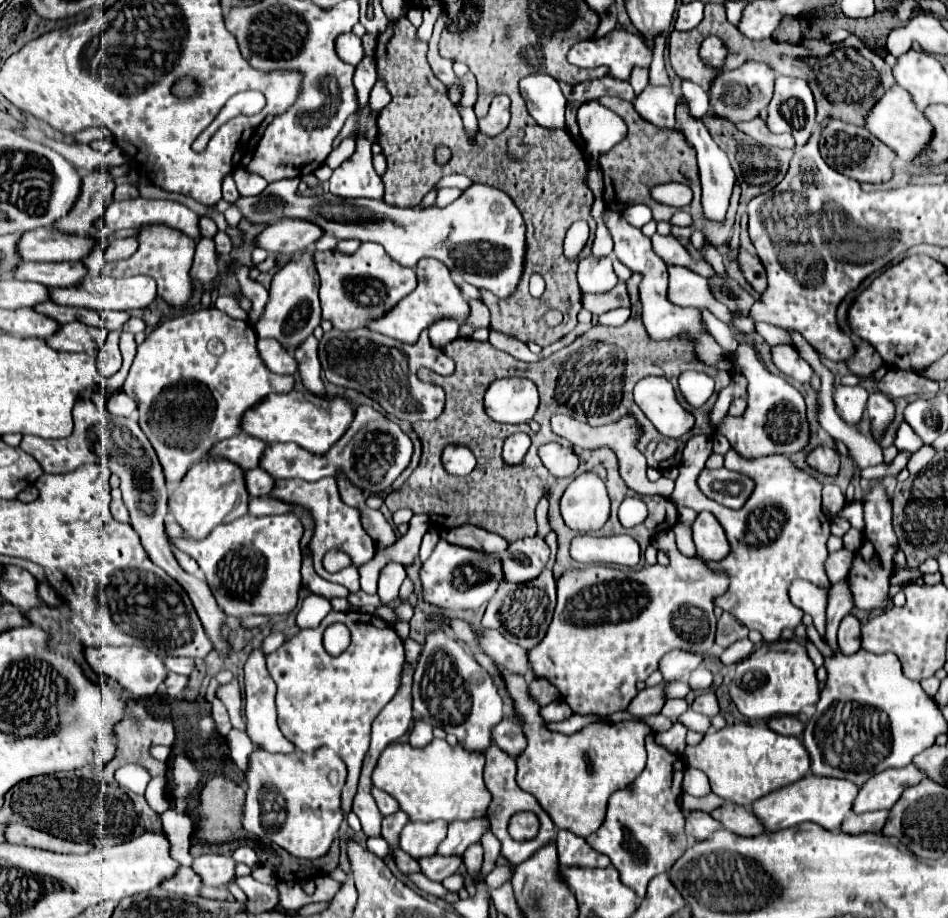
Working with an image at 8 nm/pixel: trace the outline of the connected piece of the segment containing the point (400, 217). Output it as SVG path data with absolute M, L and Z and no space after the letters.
M282 179L278 183L270 183L260 195L254 197L240 197L234 207L240 209L242 217L250 223L276 223L280 219L306 219L326 233L332 233L336 239L358 239L358 241L372 241L380 243L388 255L392 255L398 263L406 267L416 267L416 263L422 257L434 257L442 261L452 275L464 279L466 283L474 287L484 287L492 291L498 297L512 295L520 275L522 275L522 251L524 251L524 221L512 199L502 193L500 189L492 189L488 185L470 185L464 189L464 193L452 201L448 207L396 207L388 205L384 201L374 199L338 199L336 195L322 193L322 195L300 195L298 193L298 179Z

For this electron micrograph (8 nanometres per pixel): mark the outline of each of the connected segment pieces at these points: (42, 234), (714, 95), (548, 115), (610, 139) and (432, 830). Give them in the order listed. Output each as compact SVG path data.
M38 227L22 233L18 241L20 261L80 261L92 249L96 241L90 235L66 235L52 227Z
M744 63L734 71L722 71L710 89L710 107L718 117L728 121L748 121L756 117L770 101L774 89L774 71L764 63Z
M528 75L522 79L522 97L528 113L534 113L536 123L546 129L564 129L566 97L558 81L550 75Z
M598 101L584 103L578 109L578 127L586 139L586 157L598 165L598 155L608 151L626 135L624 121L610 109L602 107Z
M432 821L432 823L408 823L398 839L398 847L410 857L426 857L436 853L438 843L446 837L448 823Z

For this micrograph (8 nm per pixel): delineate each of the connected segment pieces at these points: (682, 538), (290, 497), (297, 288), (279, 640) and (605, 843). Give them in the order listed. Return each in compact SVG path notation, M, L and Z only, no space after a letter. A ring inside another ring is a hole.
M678 523L674 527L674 533L676 533L676 545L678 545L678 551L686 557L696 557L696 547L692 543L692 535L690 535L690 527Z
M324 477L320 481L304 481L304 479L286 479L286 481L276 481L274 489L272 489L272 497L288 503L288 505L302 505L304 509L310 511L312 521L314 521L314 535L308 543L308 549L312 553L312 561L314 561L314 571L332 583L340 583L344 585L350 593L358 591L358 567L364 565L366 561L370 561L376 553L376 545L374 539L364 531L362 523L360 523L360 511L356 507L350 507L346 503L342 503L340 495L338 495L338 485L334 483L334 477ZM330 549L338 549L350 555L352 559L352 567L342 569L338 573L328 573L322 565L322 559L326 555L326 551Z
M302 251L294 255L290 263L282 267L272 279L270 299L266 303L264 315L254 325L258 339L276 339L286 351L300 347L322 321L320 303L318 303L318 285L320 281L314 263L310 259L310 251Z
M270 633L270 635L264 639L264 643L262 643L262 653L264 653L264 655L274 653L282 643L284 643L284 635L282 635L282 633Z
M652 735L646 741L646 751L646 767L632 783L632 789L620 789L608 799L604 823L598 831L586 837L586 843L594 847L594 851L610 857L612 865L620 871L622 883L632 887L638 897L646 893L650 879L658 873L668 871L688 847L688 837L684 833L684 815L678 805L686 769L684 759L656 745Z

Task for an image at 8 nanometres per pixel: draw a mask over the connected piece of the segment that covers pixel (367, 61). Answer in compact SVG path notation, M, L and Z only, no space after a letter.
M364 57L356 65L356 73L354 73L354 85L358 91L360 107L364 107L368 103L368 95L370 95L374 83L376 83L376 63L372 57Z

